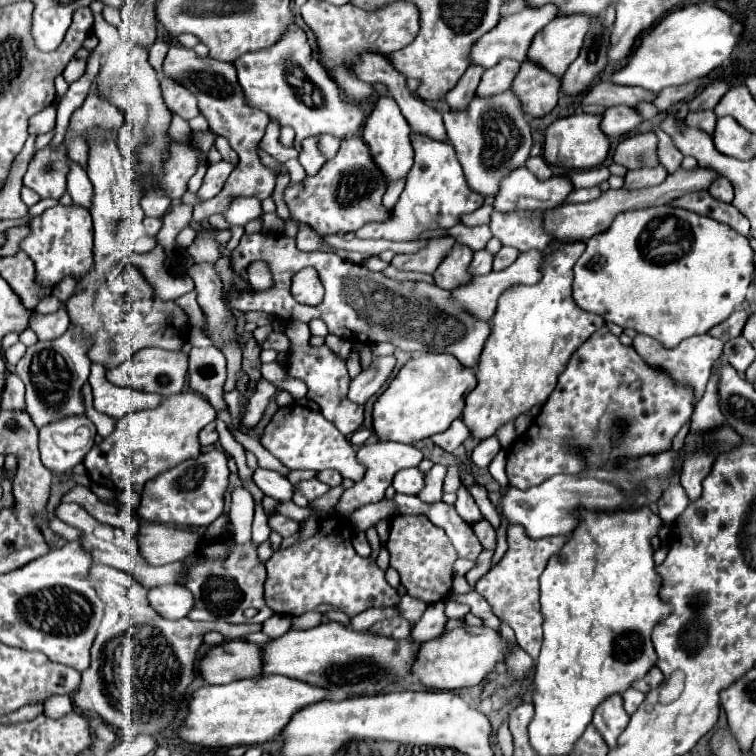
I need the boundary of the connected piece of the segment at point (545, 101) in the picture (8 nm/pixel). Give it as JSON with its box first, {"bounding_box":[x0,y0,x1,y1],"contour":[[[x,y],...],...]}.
{"bounding_box":[510,61,560,119],"contour":[[[524,61],[510,89],[520,99],[526,117],[536,119],[544,117],[554,109],[560,93],[560,81],[542,67]]]}

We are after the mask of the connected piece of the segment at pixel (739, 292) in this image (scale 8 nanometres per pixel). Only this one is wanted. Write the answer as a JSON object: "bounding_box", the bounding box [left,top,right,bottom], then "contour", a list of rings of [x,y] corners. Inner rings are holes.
{"bounding_box":[572,205,754,347],"contour":[[[668,205],[650,207],[650,209],[638,209],[638,211],[626,211],[626,213],[620,213],[604,233],[598,233],[598,235],[588,239],[586,251],[582,253],[582,257],[574,265],[572,297],[574,297],[578,307],[600,315],[608,323],[616,323],[616,325],[620,325],[624,329],[630,327],[630,329],[634,329],[634,331],[638,331],[642,335],[654,337],[656,341],[660,341],[666,347],[674,347],[686,337],[708,333],[714,325],[726,321],[726,317],[730,317],[730,313],[734,313],[742,305],[742,301],[746,297],[746,291],[748,291],[748,285],[750,285],[750,279],[752,279],[752,273],[754,273],[752,255],[754,255],[754,251],[752,251],[752,247],[750,247],[750,243],[748,243],[748,239],[744,235],[740,235],[738,231],[734,231],[726,223],[718,223],[712,217],[704,217],[704,215],[698,215],[694,211],[686,211],[686,209],[674,209],[674,207],[668,207]]]}

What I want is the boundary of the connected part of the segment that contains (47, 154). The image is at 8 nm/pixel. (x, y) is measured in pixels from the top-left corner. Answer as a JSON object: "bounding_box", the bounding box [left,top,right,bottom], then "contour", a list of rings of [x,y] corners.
{"bounding_box":[24,145,68,199],"contour":[[[60,145],[58,151],[52,151],[50,147],[38,151],[32,157],[28,171],[24,175],[26,187],[34,189],[42,199],[62,197],[66,193],[66,173],[68,173],[66,159],[68,155],[64,145]]]}

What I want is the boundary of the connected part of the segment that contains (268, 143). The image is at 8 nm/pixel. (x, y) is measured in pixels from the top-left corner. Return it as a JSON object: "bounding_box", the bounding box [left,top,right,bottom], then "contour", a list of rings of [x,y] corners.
{"bounding_box":[260,135,288,163],"contour":[[[268,135],[262,137],[260,149],[266,151],[268,155],[272,155],[278,163],[286,163],[288,161],[288,147],[284,147],[278,137],[268,137]]]}

